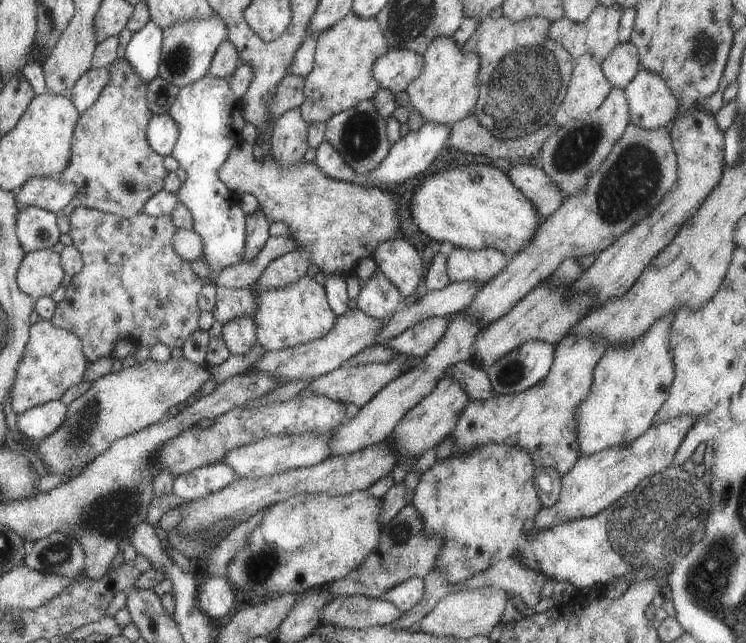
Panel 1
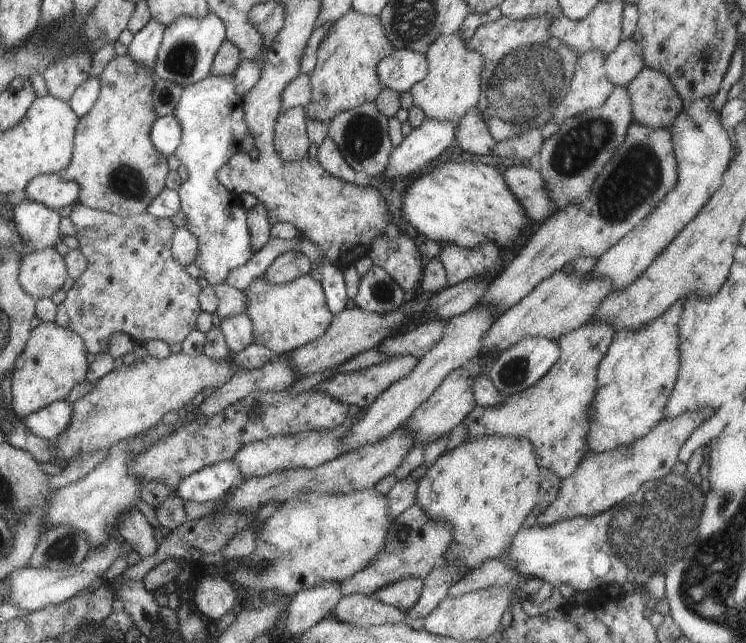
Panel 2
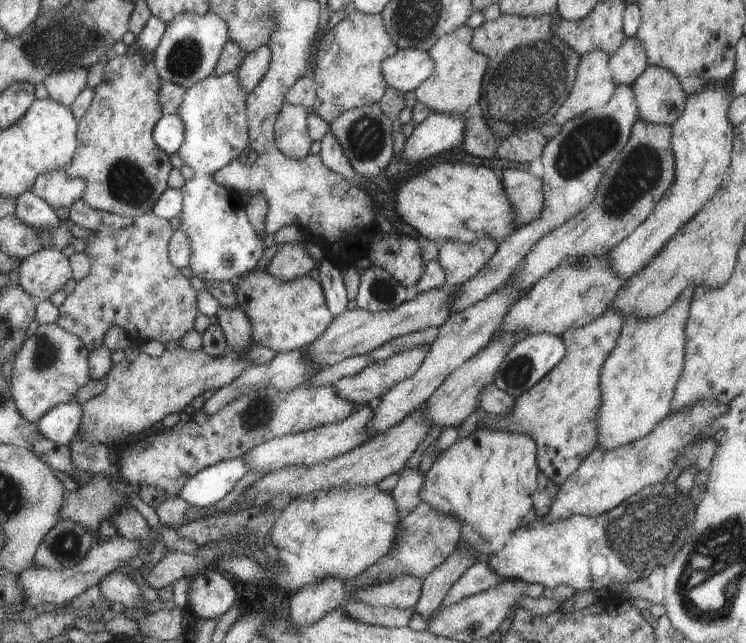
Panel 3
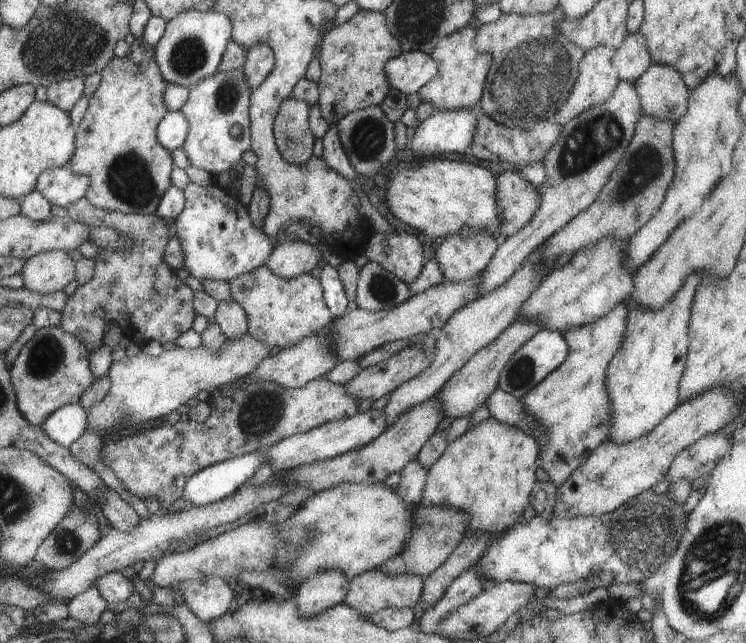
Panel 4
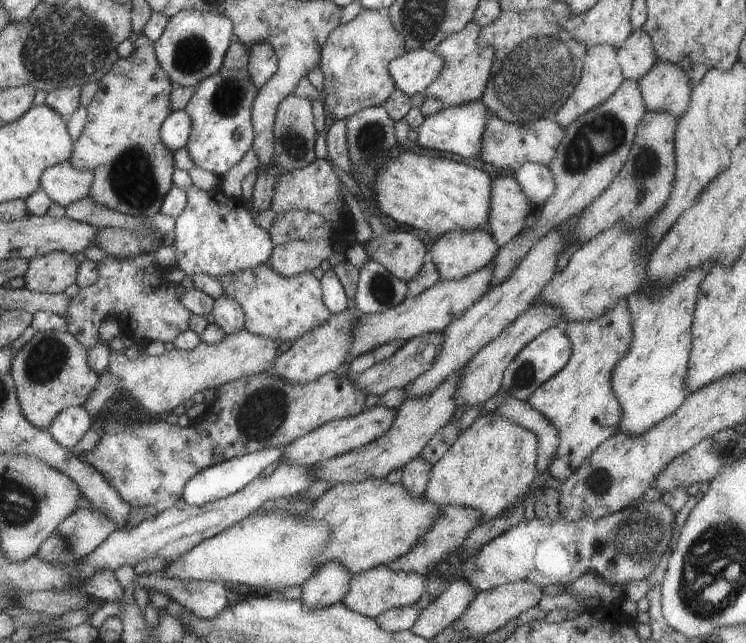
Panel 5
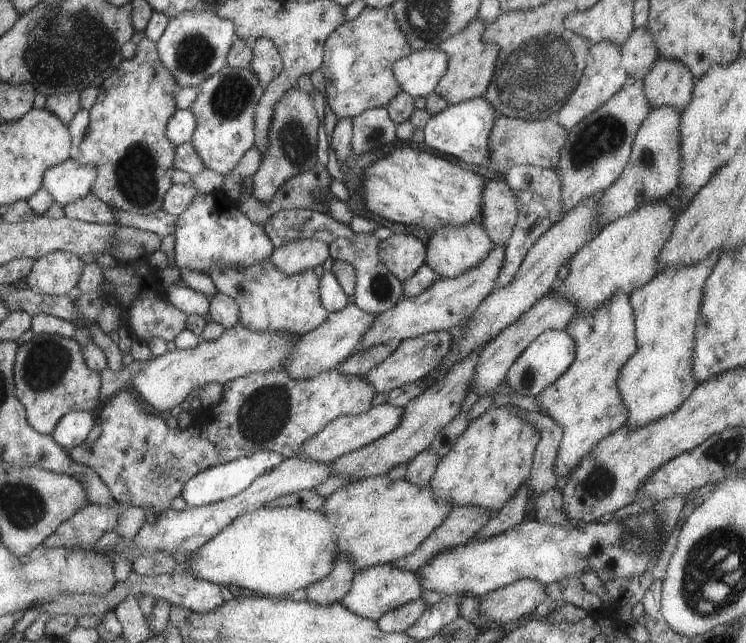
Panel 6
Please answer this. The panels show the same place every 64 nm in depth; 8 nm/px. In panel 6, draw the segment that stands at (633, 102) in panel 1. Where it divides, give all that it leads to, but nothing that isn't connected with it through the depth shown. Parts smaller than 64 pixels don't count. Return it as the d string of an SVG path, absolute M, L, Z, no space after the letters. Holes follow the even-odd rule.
M659 56L642 80L651 109L661 105L684 109L693 98L695 76L681 61Z

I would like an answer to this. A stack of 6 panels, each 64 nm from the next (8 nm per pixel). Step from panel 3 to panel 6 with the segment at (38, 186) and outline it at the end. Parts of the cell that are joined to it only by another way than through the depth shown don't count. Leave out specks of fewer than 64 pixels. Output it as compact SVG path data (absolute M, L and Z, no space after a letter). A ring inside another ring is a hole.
M70 156L46 168L42 187L55 202L63 206L89 195L96 178L97 172L93 165L80 165Z

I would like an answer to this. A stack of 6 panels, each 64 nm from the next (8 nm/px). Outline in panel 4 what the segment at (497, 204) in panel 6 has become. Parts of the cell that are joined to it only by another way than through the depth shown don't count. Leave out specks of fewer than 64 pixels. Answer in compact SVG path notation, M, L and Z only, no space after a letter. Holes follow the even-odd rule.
M505 171L498 175L495 198L500 221L498 239L505 239L525 226L538 210L539 191L533 188L517 171Z

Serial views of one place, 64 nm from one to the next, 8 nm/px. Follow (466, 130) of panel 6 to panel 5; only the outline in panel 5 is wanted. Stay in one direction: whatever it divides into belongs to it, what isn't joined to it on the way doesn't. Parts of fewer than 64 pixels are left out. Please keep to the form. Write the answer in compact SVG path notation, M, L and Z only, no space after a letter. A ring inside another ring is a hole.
M482 99L472 100L470 103L445 107L435 114L425 117L421 127L417 129L417 144L427 150L437 152L451 152L463 158L478 158L482 147L482 135L486 126L486 118L490 115Z

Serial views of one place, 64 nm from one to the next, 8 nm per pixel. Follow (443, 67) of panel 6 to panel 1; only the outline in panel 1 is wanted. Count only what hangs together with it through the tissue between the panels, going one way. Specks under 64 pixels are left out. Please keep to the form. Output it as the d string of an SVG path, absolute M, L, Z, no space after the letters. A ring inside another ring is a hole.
M389 49L372 65L372 75L381 88L391 92L406 90L409 84L423 72L424 56L407 49Z

